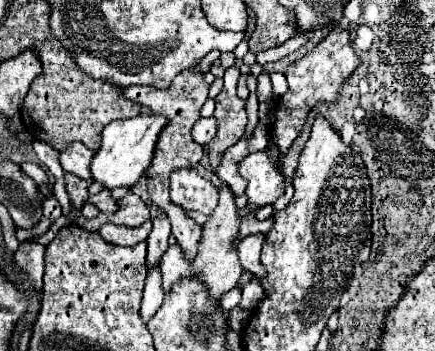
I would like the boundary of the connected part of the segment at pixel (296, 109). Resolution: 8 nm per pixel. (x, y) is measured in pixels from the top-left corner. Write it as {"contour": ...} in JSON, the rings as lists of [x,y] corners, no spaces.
{"contour":[[[332,29],[322,43],[318,43],[310,53],[296,59],[286,69],[284,75],[288,79],[288,91],[274,105],[276,121],[270,131],[270,143],[278,147],[280,159],[288,153],[290,145],[302,131],[308,113],[318,103],[336,103],[338,93],[342,91],[342,83],[356,71],[358,65],[360,65],[360,59],[350,47],[350,33],[346,29]]]}

